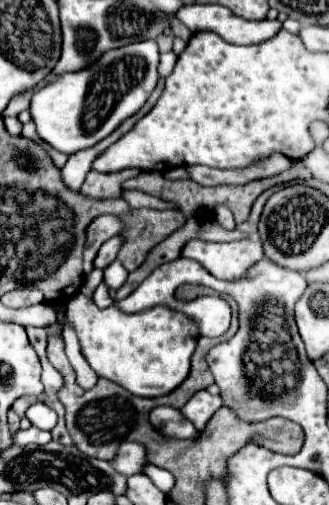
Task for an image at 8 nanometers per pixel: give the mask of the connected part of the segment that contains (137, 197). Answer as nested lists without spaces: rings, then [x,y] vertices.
[[[131,190],[131,192],[123,192],[123,198],[129,202],[129,206],[133,210],[137,208],[155,208],[155,210],[171,210],[175,204],[173,202],[165,202],[161,198],[155,198],[155,196],[149,196],[145,192],[139,192],[139,190]]]

